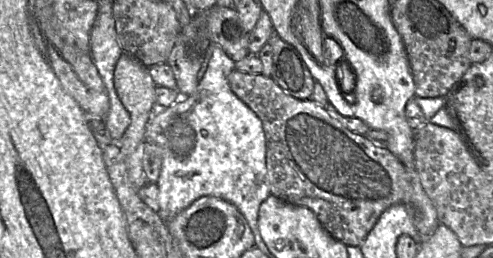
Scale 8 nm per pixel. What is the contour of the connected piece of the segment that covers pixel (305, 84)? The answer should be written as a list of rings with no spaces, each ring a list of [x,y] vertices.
[[[273,33],[267,42],[273,52],[272,79],[293,98],[311,98],[315,79],[297,49]]]

